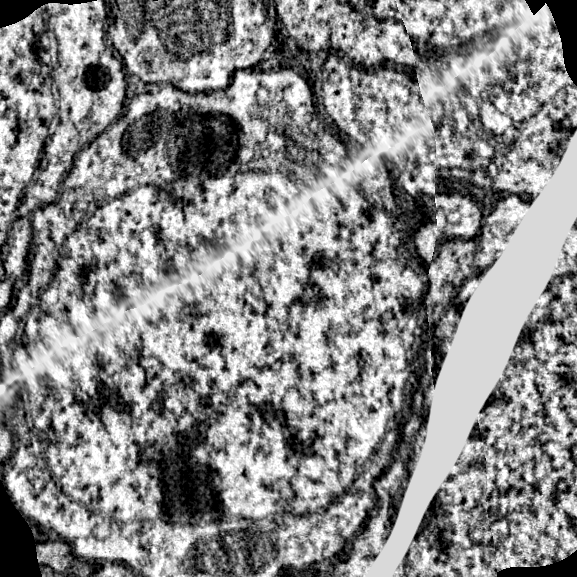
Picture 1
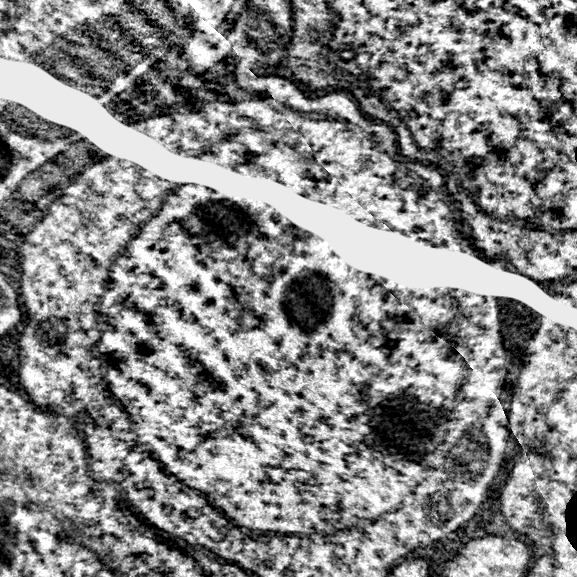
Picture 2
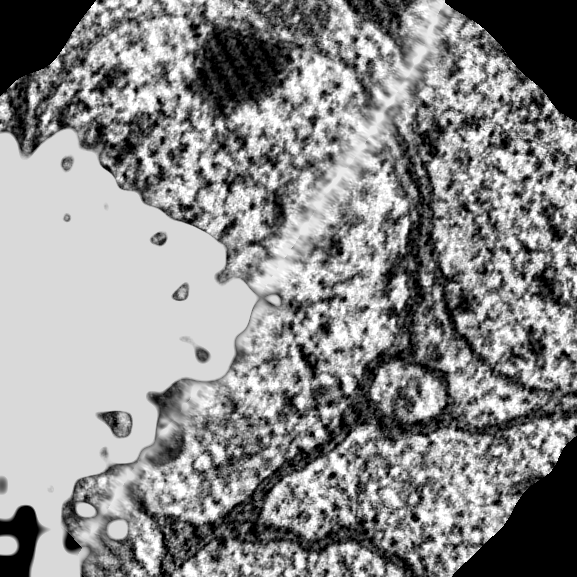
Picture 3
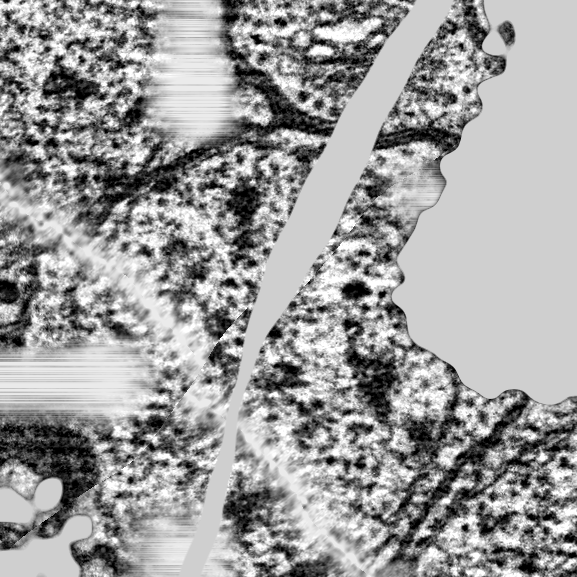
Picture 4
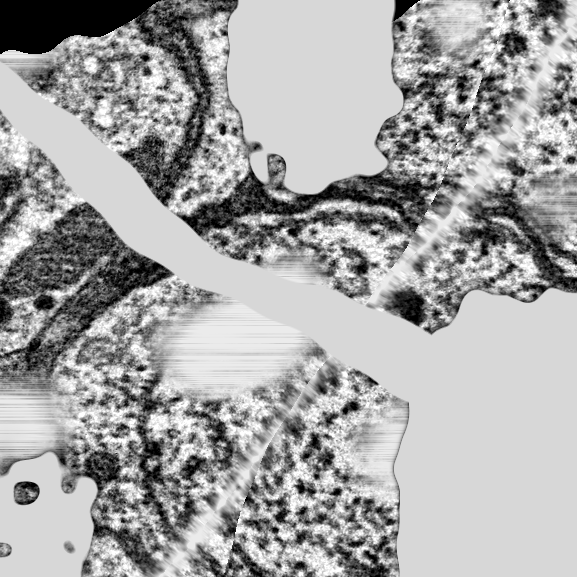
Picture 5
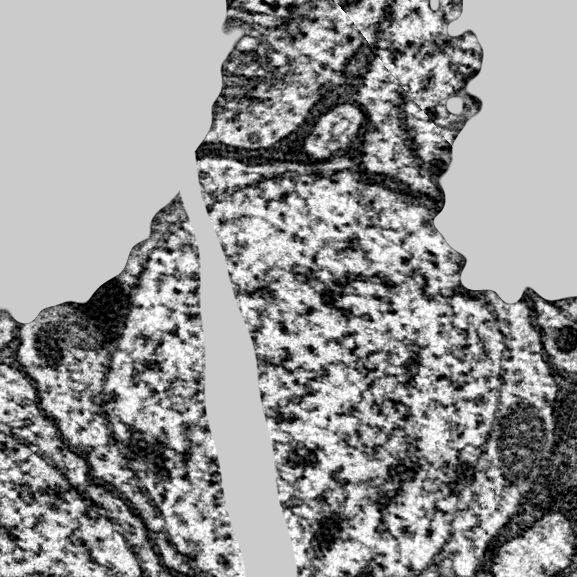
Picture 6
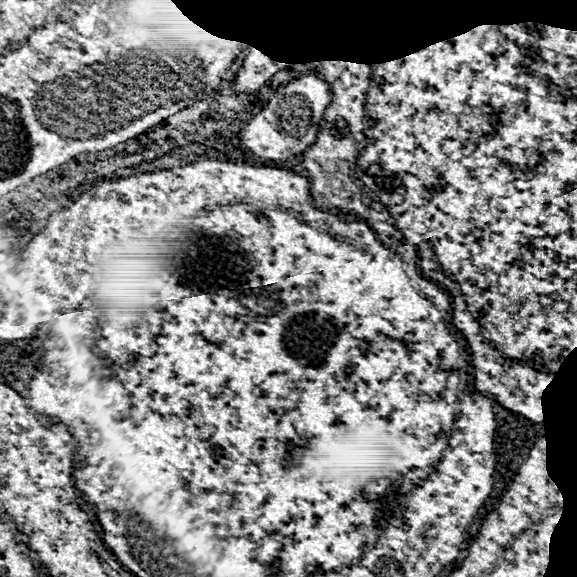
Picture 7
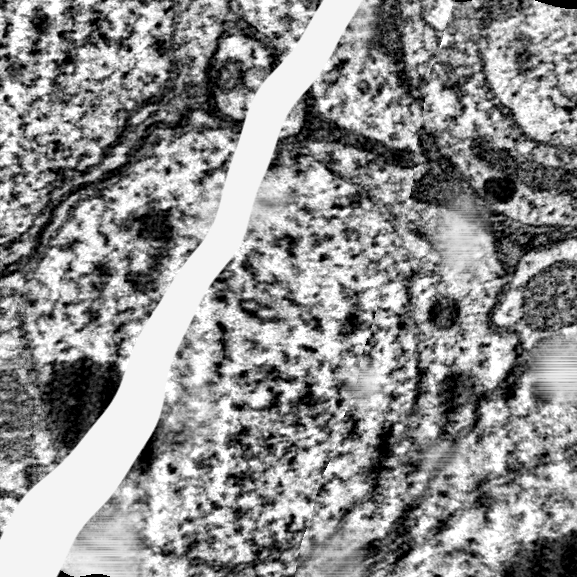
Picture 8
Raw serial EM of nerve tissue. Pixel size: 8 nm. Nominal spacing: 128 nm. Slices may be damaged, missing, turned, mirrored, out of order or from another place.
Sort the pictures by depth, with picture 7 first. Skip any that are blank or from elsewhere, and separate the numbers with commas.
7, 2, 5, 8, 3, 1, 6, 4

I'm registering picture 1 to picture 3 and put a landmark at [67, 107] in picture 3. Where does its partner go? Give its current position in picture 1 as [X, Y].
[47, 404]

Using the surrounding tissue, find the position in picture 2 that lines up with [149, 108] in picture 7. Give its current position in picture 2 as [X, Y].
[139, 60]

